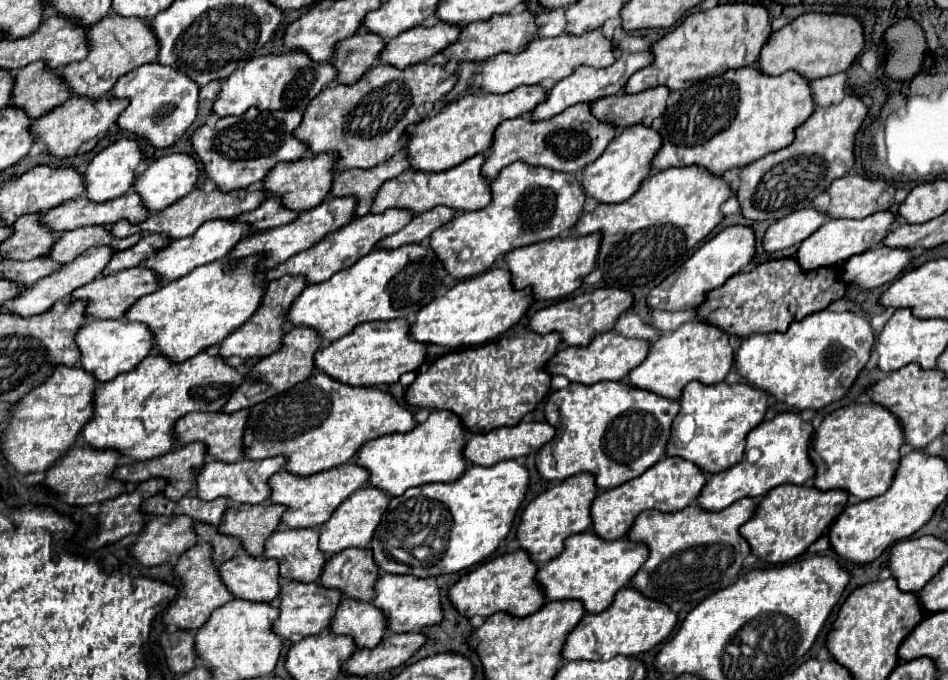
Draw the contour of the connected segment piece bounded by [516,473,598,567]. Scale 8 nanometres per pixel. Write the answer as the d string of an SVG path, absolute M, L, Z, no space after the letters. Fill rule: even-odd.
M580 473L580 475L574 475L566 481L562 481L560 485L544 491L536 499L532 499L524 507L518 529L516 529L516 539L520 543L520 549L524 549L528 553L530 561L534 561L538 567L546 565L546 561L550 561L550 557L556 557L556 553L562 551L562 541L566 537L590 529L590 525L592 525L590 505L596 495L598 495L598 489L594 485L594 479L588 473Z

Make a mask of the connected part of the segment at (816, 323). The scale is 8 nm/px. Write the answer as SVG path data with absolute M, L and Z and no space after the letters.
M824 309L790 323L786 333L746 337L734 353L734 369L748 385L770 393L788 407L798 411L822 409L844 397L866 365L872 347L874 333L864 317L852 311L832 313Z

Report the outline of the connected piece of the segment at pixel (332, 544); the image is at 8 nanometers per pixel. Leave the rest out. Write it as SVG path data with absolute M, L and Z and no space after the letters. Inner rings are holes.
M358 489L354 491L346 501L338 505L338 509L332 513L332 517L320 525L320 543L318 549L326 555L340 553L348 547L358 547L364 549L370 543L370 537L374 535L374 525L378 525L378 517L382 517L382 509L386 509L386 493L378 493L378 489Z

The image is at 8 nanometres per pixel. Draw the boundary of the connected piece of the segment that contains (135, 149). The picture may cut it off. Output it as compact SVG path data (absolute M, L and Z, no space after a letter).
M120 139L102 149L82 171L86 197L94 203L104 203L128 193L140 159L142 153L134 139Z

